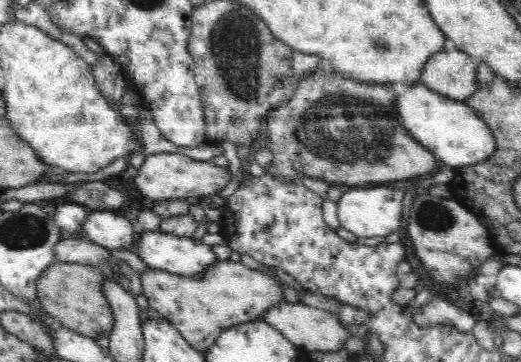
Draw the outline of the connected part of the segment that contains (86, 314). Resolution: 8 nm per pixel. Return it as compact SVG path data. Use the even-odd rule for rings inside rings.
M54 262L37 280L37 300L60 326L94 340L108 337L112 332L115 319L108 300L103 294L102 282L107 273L108 271L96 266Z

